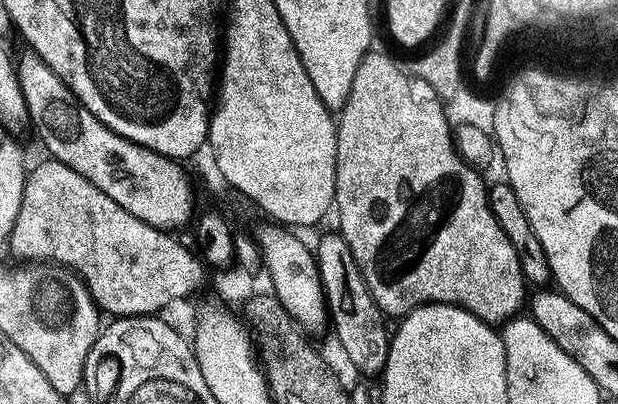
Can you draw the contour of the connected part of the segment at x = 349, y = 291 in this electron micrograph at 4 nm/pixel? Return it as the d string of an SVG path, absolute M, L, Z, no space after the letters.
M336 232L324 235L318 248L316 247L316 257L323 273L338 274L342 271L344 276L344 293L340 296L338 310L335 314L333 311L332 326L334 322L338 340L347 358L366 374L383 373L386 369L387 356L390 353L390 332L386 330L384 314L372 298L367 283L364 282L364 278L352 258L346 240Z

